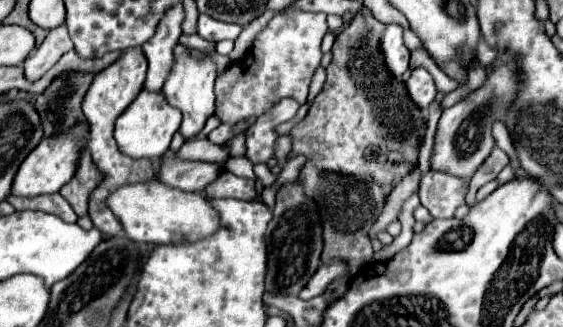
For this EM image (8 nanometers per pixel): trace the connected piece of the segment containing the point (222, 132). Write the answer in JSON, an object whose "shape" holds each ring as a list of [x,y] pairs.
{"shape":[[[221,124],[221,126],[217,126],[207,138],[209,138],[211,142],[215,142],[215,144],[225,144],[225,140],[231,138],[231,126],[229,126],[229,124]]]}

